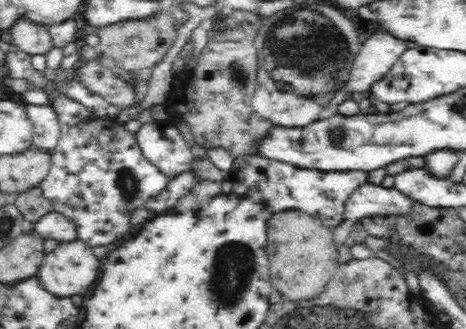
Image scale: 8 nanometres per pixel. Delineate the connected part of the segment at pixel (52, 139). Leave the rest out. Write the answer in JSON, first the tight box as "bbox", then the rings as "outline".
{"bbox":[25,104,61,154],"outline":[[[25,104],[30,122],[33,124],[32,150],[52,154],[61,137],[61,126],[57,114],[48,105]]]}

